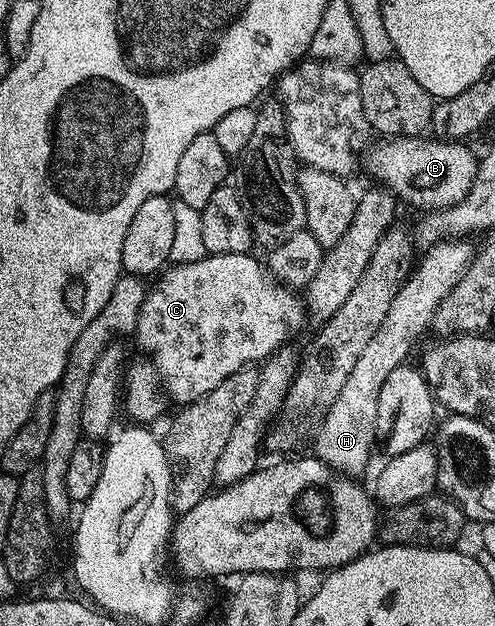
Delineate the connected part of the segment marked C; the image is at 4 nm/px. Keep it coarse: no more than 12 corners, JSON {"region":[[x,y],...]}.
{"region":[[254,254],[168,266],[134,338],[179,405],[303,327]]}

